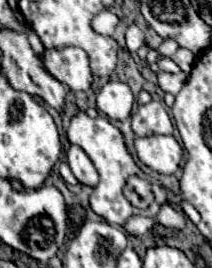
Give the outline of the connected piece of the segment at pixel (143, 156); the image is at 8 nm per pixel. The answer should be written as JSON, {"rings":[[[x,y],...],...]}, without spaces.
{"rings":[[[151,135],[151,137],[137,137],[135,151],[139,161],[155,173],[173,175],[179,169],[179,161],[183,155],[181,145],[171,135]]]}

